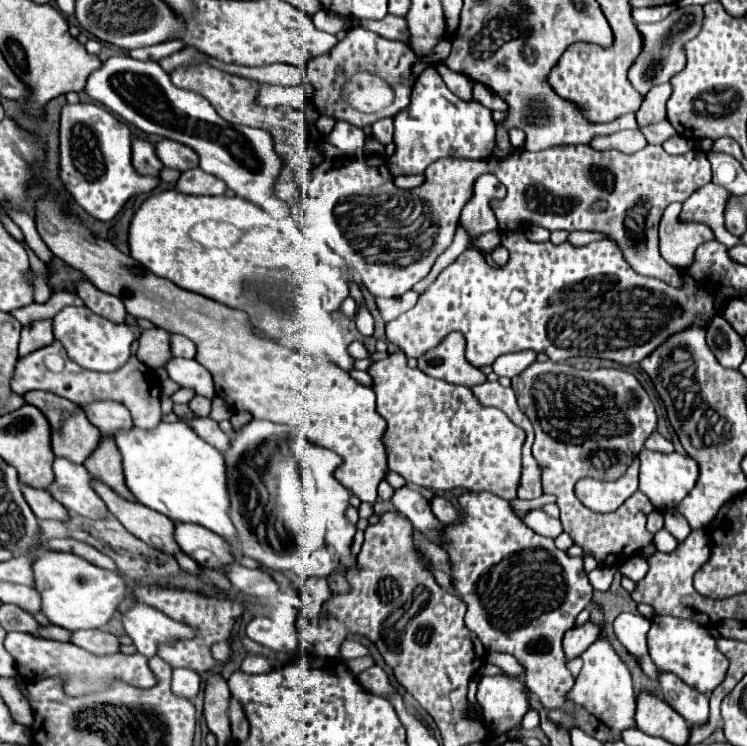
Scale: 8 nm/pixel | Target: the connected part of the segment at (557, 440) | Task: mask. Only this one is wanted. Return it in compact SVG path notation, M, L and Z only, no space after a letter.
M533 362L513 378L513 390L503 388L495 382L483 382L471 388L473 396L481 406L493 406L503 410L527 434L523 444L523 464L517 496L527 500L539 498L543 494L543 482L545 492L557 496L563 530L575 540L577 546L593 552L599 564L615 566L615 562L623 562L631 554L637 554L651 540L651 534L645 530L645 518L655 510L651 500L645 494L635 492L625 502L625 506L619 506L615 512L597 514L587 510L577 500L575 484L581 478L621 478L629 464L641 452L645 440L655 432L655 406L639 380L631 372L619 368L577 370L563 362Z

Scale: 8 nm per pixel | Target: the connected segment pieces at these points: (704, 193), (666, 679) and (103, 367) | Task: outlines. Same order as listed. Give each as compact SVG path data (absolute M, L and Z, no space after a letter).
M707 184L693 192L683 204L683 218L701 222L713 230L715 236L731 236L723 226L723 210L729 192L721 186Z
M661 674L659 686L663 700L675 708L689 724L703 726L709 722L709 698L705 694L685 686L685 682L677 680L673 674Z
M87 306L63 308L53 318L53 336L55 340L63 344L67 356L75 364L87 370L97 370L97 372L113 372L121 368L129 360L131 356L129 348L131 348L131 342L135 340L135 334L129 330L127 324L109 322L107 318L101 318L99 314L93 314Z

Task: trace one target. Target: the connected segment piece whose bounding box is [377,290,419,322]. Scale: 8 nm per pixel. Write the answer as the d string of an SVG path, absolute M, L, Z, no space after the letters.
M409 290L407 294L403 294L399 298L377 298L377 308L381 310L383 320L389 322L389 320L399 318L403 312L411 310L417 304L417 298L419 298L419 294L413 290Z

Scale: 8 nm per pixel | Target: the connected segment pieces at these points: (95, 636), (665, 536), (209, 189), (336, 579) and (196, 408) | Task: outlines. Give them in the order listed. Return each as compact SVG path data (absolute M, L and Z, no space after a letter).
M77 630L71 642L93 654L115 654L121 648L119 636L103 630Z
M664 528L654 535L654 542L658 551L671 553L678 546L677 540Z
M199 168L195 170L187 170L181 174L181 178L177 180L177 190L183 194L209 194L209 196L217 196L217 194L225 194L227 192L227 184L219 178L215 178L213 174L207 174Z
M342 574L332 576L328 579L328 585L331 591L335 593L347 593L351 590L350 584Z
M195 396L191 402L189 402L189 408L195 416L209 416L209 410L211 410L211 400L205 398L205 396Z

